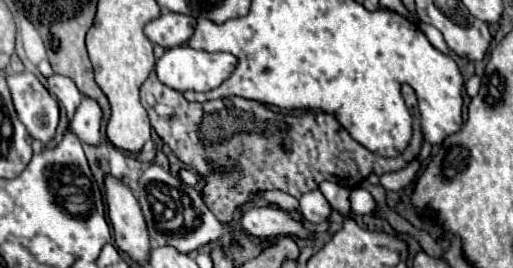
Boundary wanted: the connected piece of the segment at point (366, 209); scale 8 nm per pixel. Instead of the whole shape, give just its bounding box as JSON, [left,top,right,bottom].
[351,187,375,215]

